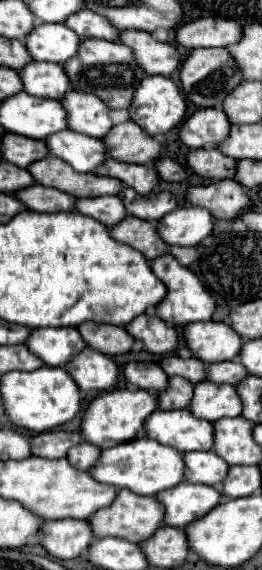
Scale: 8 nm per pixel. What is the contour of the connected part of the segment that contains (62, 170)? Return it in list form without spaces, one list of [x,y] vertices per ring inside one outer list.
[[[44,157],[40,161],[34,161],[28,167],[28,173],[32,173],[34,181],[46,187],[60,189],[72,197],[102,197],[102,195],[118,195],[124,187],[120,181],[114,181],[112,177],[100,177],[94,173],[78,173],[70,169],[64,161],[58,161],[56,157]]]

